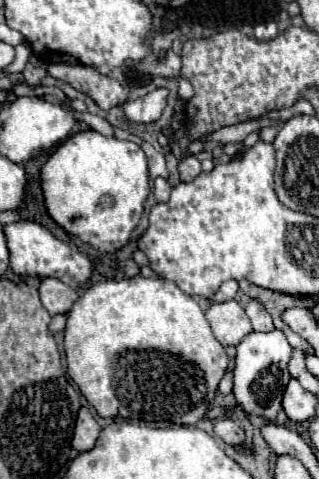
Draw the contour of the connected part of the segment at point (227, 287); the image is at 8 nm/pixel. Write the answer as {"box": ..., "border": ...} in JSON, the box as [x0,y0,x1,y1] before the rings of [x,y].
{"box":[211,280,239,304],"border":[[[227,280],[227,282],[223,282],[221,288],[211,296],[211,302],[213,302],[213,304],[219,304],[219,300],[233,300],[235,294],[237,294],[237,290],[239,290],[237,282],[235,282],[235,280]]]}

